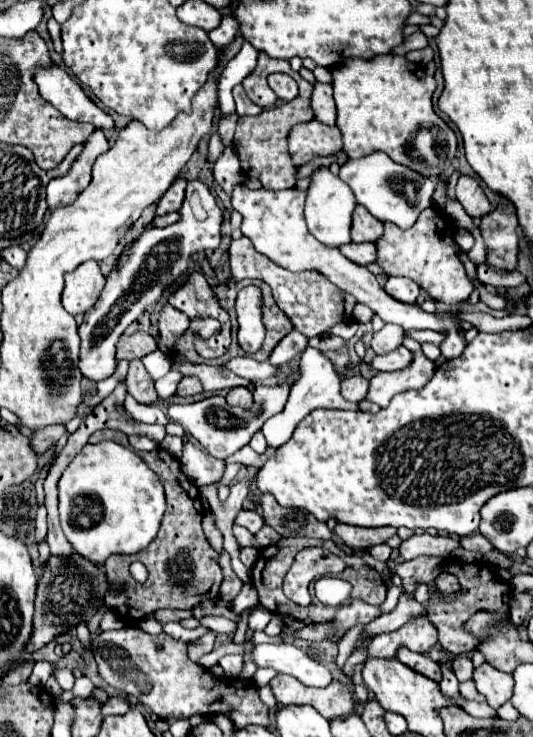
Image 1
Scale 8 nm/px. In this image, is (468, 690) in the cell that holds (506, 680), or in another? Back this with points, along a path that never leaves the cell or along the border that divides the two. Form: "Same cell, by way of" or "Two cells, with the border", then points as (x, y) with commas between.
Two cells, with the border (473, 680), (476, 689), (483, 696), (486, 696), (487, 702)

